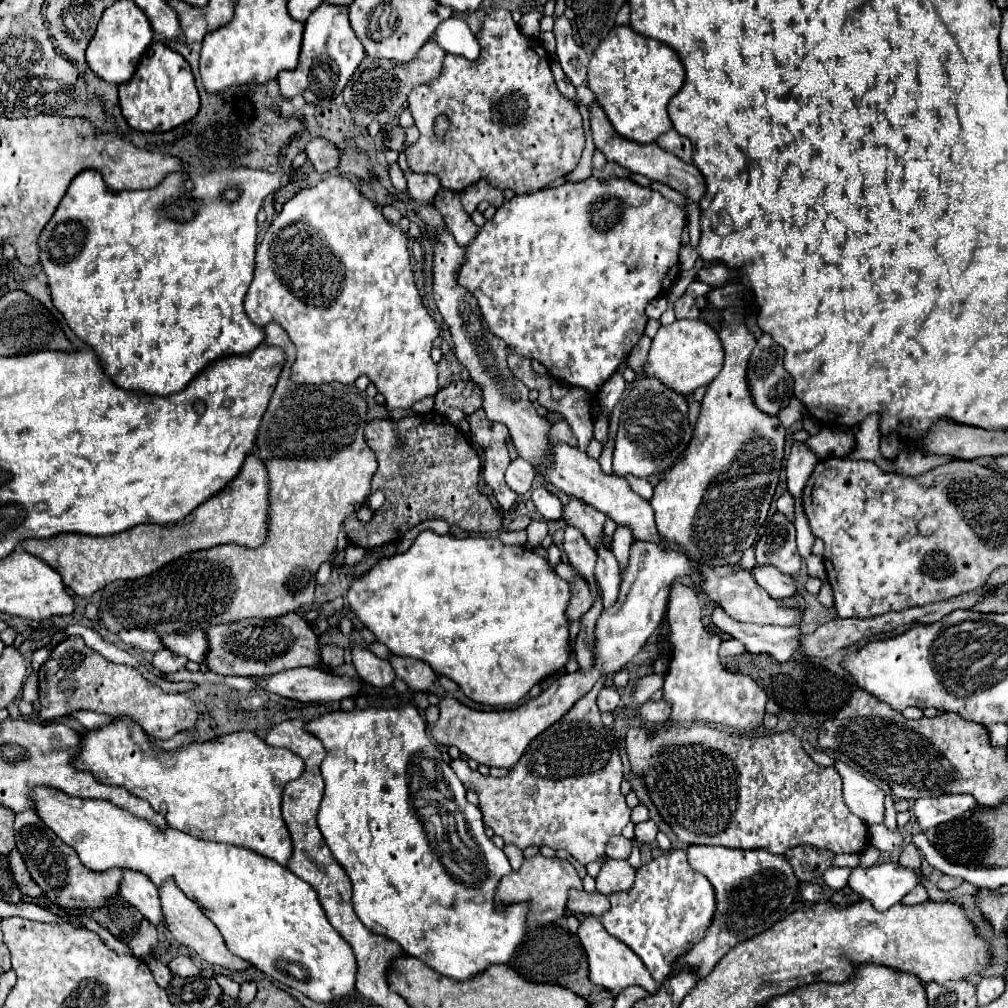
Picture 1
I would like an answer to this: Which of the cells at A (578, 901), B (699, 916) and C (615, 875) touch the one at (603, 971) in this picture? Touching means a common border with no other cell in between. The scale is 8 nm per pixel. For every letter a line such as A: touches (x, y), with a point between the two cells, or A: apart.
A: touches (592, 915)
B: touches (630, 949)
C: apart

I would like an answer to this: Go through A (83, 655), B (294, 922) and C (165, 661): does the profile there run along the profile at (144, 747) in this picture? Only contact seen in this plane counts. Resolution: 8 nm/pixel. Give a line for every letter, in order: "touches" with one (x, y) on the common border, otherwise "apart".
A: touches (136, 723)
B: touches (227, 843)
C: apart

